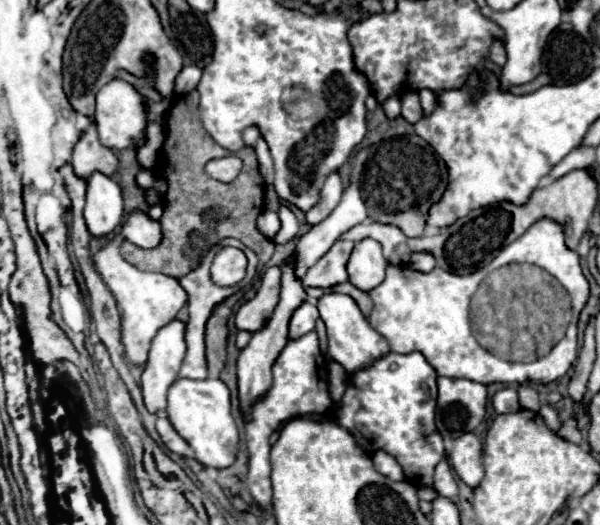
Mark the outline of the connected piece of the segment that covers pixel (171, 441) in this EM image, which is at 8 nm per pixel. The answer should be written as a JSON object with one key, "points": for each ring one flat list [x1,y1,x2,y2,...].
{"points":[[160,413,160,415,158,415,156,431,158,431,160,439,164,441,164,445,166,445,172,453,176,453,176,455,180,455,180,457,184,457,184,459,194,457,194,453,192,453,190,445,188,445,188,443,186,443,186,441,184,441,176,431,174,431,174,427,170,425,170,421,168,421,166,413]]}

